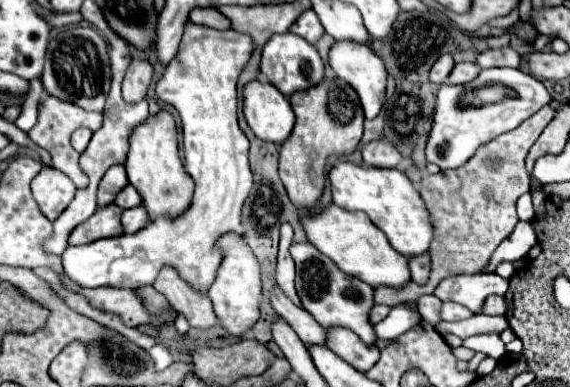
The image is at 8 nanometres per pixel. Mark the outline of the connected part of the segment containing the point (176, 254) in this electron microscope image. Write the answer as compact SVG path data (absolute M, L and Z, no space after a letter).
M187 21L185 25L185 31L183 31L183 39L181 39L181 45L179 45L179 53L175 55L175 59L167 65L165 69L165 75L161 77L161 81L157 83L157 99L163 101L163 103L171 103L177 111L179 111L179 117L181 117L181 123L183 123L183 153L185 153L185 171L191 175L195 187L193 187L193 199L191 199L191 205L187 207L185 213L177 215L177 217L169 217L169 215L163 215L163 217L157 217L155 221L151 221L145 229L141 229L139 233L133 233L133 235L119 235L119 237L111 237L111 239L99 239L95 243L89 243L89 245L81 245L81 247L67 247L67 251L63 253L63 269L67 273L67 277L71 281L75 281L77 285L81 287L117 287L117 289L139 289L139 287L145 287L145 285L153 285L161 267L163 265L169 265L173 267L179 277L183 281L187 281L191 285L191 289L195 289L197 293L207 293L207 289L211 287L211 283L215 281L215 275L217 275L217 269L223 261L223 251L217 249L217 241L233 231L237 233L239 237L245 237L245 227L241 223L241 209L243 209L243 203L251 191L251 185L253 185L253 177L251 177L251 167L249 167L249 139L245 137L245 133L239 129L239 123L237 123L237 77L241 73L241 69L245 67L245 63L249 61L251 57L251 51L253 51L253 45L251 45L251 39L247 35L241 35L241 33L235 33L233 29L225 29L225 31L217 31L217 29L209 29L209 27L201 27L201 25L195 25L191 21Z

